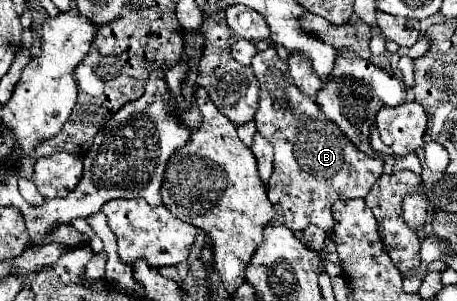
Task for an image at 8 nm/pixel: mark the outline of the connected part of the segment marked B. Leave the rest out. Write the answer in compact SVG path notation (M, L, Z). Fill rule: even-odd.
M274 47L260 51L256 61L252 61L252 69L260 83L260 107L254 123L274 147L274 171L268 181L268 199L282 213L288 229L298 231L316 225L324 231L332 231L332 203L338 199L364 197L372 189L376 177L382 175L382 159L360 153L332 121L326 121L320 107L296 89L288 77L288 63L278 57Z

